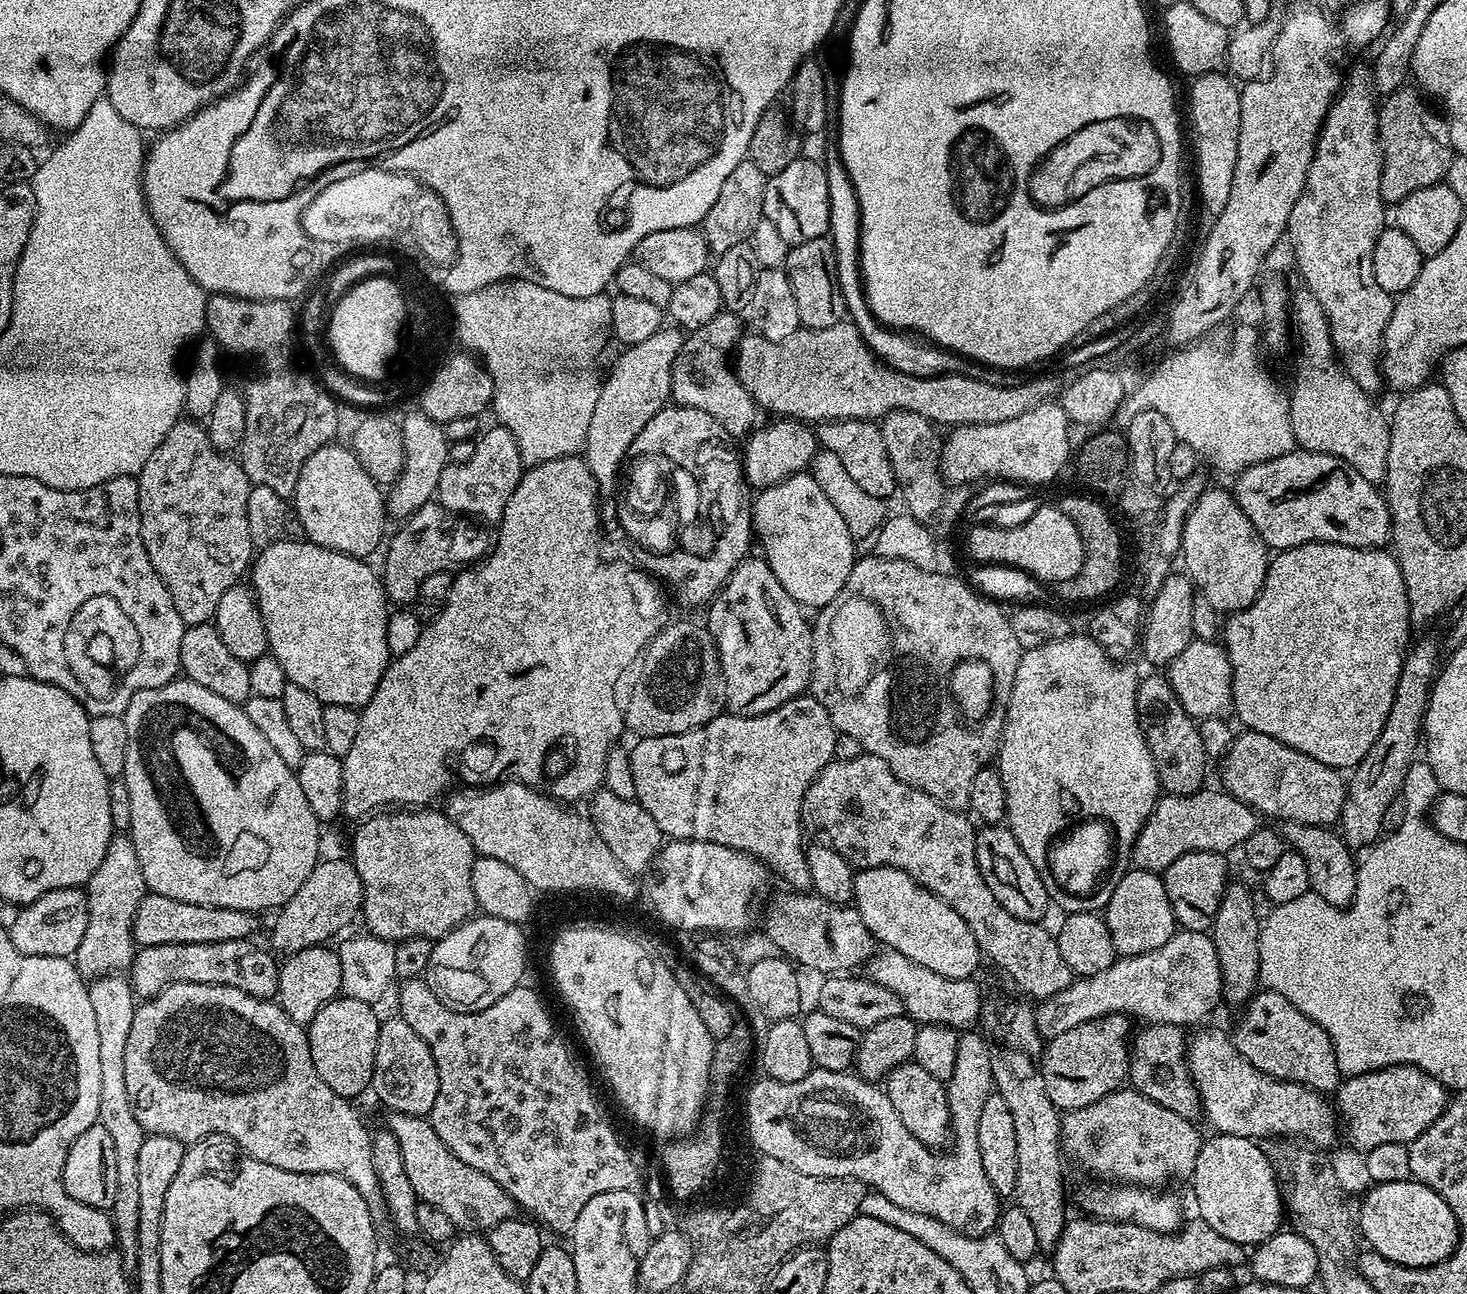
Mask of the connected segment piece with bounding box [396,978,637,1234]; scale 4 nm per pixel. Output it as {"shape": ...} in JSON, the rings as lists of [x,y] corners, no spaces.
{"shape":[[[423,978],[414,980],[405,980],[399,985],[400,993],[396,996],[396,1004],[398,1007],[399,1016],[404,1019],[406,1026],[410,1026],[414,1030],[414,1034],[418,1034],[418,1038],[422,1038],[422,1042],[426,1042],[426,1046],[430,1046],[430,1054],[434,1054],[434,1066],[438,1066],[438,1098],[434,1098],[434,1106],[430,1113],[430,1119],[434,1126],[434,1134],[438,1134],[438,1138],[442,1138],[442,1142],[446,1142],[446,1146],[454,1154],[454,1158],[462,1158],[462,1162],[466,1162],[466,1166],[470,1166],[474,1170],[482,1170],[482,1174],[486,1174],[486,1178],[494,1178],[494,1182],[498,1182],[498,1186],[502,1186],[502,1190],[506,1190],[506,1194],[510,1194],[510,1198],[516,1203],[517,1209],[523,1210],[524,1208],[529,1217],[535,1218],[541,1225],[549,1224],[556,1232],[564,1232],[564,1234],[571,1233],[574,1222],[578,1222],[578,1214],[582,1211],[582,1206],[586,1206],[586,1202],[590,1202],[590,1198],[595,1198],[597,1194],[606,1194],[606,1190],[626,1190],[627,1188],[635,1189],[636,1185],[636,1164],[632,1161],[630,1153],[624,1149],[622,1141],[616,1137],[616,1132],[610,1125],[604,1121],[604,1116],[600,1113],[600,1108],[596,1105],[596,1096],[592,1093],[592,1088],[588,1085],[588,1080],[582,1073],[576,1069],[576,1064],[572,1061],[572,1056],[568,1053],[568,1048],[564,1045],[564,1040],[560,1037],[560,1032],[556,1029],[556,1024],[552,1021],[550,1013],[544,1009],[544,1004],[540,1001],[540,996],[532,988],[524,988],[525,986],[518,986],[514,990],[510,990],[502,998],[498,998],[498,1002],[494,1002],[490,1006],[486,1006],[486,1010],[478,1010],[477,1012],[461,1012],[454,1008],[447,1008],[444,1003],[439,1000],[435,994],[430,990],[430,986]]]}

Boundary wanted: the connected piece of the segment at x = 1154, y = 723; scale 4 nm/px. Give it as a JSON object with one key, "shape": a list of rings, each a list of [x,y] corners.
{"shape":[[[1167,675],[1139,677],[1136,713],[1154,758],[1154,770],[1161,789],[1170,796],[1189,796],[1201,791],[1205,787],[1204,775],[1208,772],[1210,759],[1199,734],[1199,723],[1182,710],[1182,702],[1178,702],[1178,694],[1174,694],[1174,686],[1170,686]]]}

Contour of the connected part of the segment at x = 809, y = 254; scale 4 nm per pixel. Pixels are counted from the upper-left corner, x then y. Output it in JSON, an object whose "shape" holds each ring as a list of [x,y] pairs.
{"shape":[[[828,236],[810,238],[787,249],[788,257],[782,261],[785,274],[794,290],[794,303],[798,306],[798,318],[805,328],[822,330],[822,326],[834,326],[845,319],[844,295],[836,273],[836,251]]]}

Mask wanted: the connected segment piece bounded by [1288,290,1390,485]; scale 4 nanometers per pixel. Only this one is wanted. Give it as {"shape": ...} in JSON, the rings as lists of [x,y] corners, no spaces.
{"shape":[[[1306,290],[1293,291],[1290,296],[1290,328],[1294,333],[1294,340],[1300,343],[1300,353],[1296,356],[1296,381],[1292,384],[1292,394],[1288,401],[1288,413],[1290,414],[1290,426],[1296,435],[1297,445],[1305,452],[1321,452],[1330,454],[1334,458],[1342,458],[1362,478],[1366,478],[1372,484],[1379,485],[1386,474],[1386,458],[1390,454],[1390,420],[1387,415],[1380,413],[1380,408],[1375,404],[1369,393],[1363,392],[1346,374],[1346,370],[1340,365],[1340,359],[1336,357],[1336,347],[1332,344],[1328,329],[1328,319],[1324,317],[1324,311],[1318,306],[1318,298]]]}

